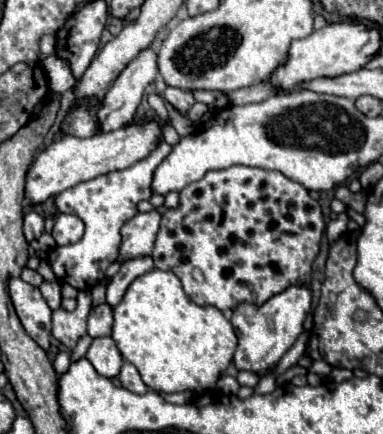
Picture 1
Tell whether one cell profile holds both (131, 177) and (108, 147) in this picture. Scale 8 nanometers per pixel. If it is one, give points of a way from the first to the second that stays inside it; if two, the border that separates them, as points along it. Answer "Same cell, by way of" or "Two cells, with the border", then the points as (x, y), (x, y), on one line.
Two cells, with the border (96, 177), (115, 172), (116, 170), (125, 170), (132, 166), (132, 164), (136, 164), (138, 160), (143, 160), (148, 154)

